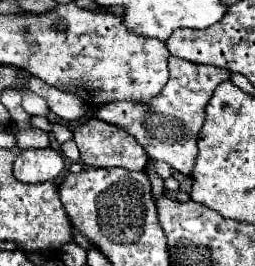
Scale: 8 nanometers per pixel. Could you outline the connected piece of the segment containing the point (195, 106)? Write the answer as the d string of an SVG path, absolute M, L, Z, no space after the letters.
M169 57L169 81L161 89L161 95L157 95L157 99L149 99L149 103L107 103L101 107L93 107L93 115L133 135L137 143L145 149L149 159L161 159L173 169L191 175L193 161L197 157L197 133L205 121L205 105L209 103L215 87L227 81L229 75L229 71L219 67L197 65L185 59Z

